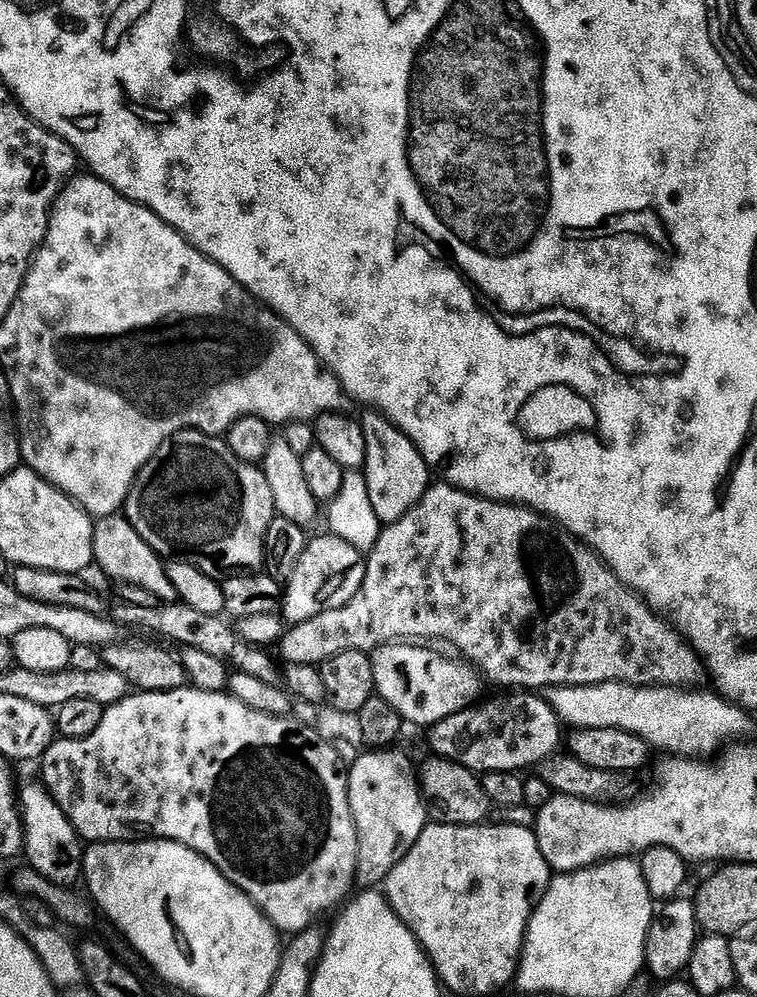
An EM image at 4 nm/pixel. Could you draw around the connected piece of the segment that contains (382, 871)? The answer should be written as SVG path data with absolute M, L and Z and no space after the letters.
M368 750L347 769L348 797L354 826L358 834L356 880L364 886L380 886L390 870L418 842L422 830L430 823L428 805L421 785L412 777L408 760L396 750Z

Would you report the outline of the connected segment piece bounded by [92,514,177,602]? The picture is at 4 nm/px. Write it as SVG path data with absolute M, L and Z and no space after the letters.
M101 516L95 521L92 529L92 559L95 567L100 567L112 580L118 580L121 585L142 587L151 594L156 594L161 602L172 602L177 599L174 582L170 582L165 561L153 548L145 542L130 526L127 516Z

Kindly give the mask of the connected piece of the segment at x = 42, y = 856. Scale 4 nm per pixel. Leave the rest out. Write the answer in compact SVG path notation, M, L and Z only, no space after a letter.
M39 779L21 783L18 788L20 815L24 817L24 850L28 856L27 867L34 869L42 878L61 886L72 886L81 879L84 871L85 845L74 830L70 818L52 800L52 795Z

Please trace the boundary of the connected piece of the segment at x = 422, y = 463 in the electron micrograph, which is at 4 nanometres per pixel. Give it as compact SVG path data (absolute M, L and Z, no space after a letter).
M368 410L365 413L365 416L359 417L359 422L366 434L366 462L362 469L366 494L370 494L370 503L374 506L374 514L378 514L381 525L393 524L419 502L422 494L426 494L430 483L430 469L420 451L414 446L414 442L410 442L410 438L406 438L404 431L394 426L394 422L390 422L381 412L375 410Z

